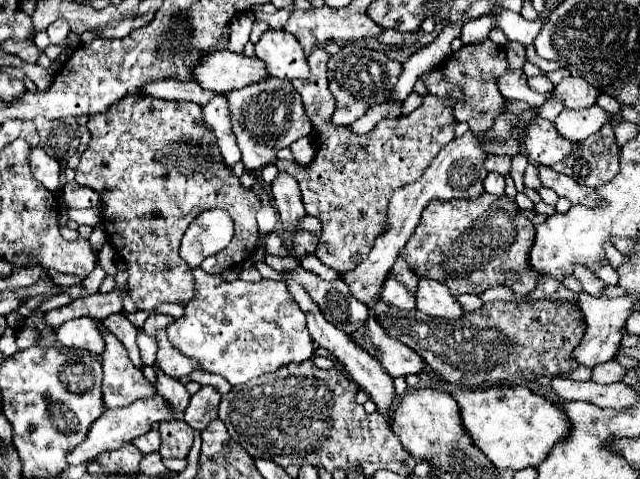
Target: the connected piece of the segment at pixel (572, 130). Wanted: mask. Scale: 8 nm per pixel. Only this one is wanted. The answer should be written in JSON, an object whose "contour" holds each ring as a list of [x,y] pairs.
{"contour":[[[590,106],[586,110],[562,110],[554,120],[556,130],[568,140],[586,140],[596,134],[604,124],[612,122],[612,114],[604,112],[600,106]]]}

